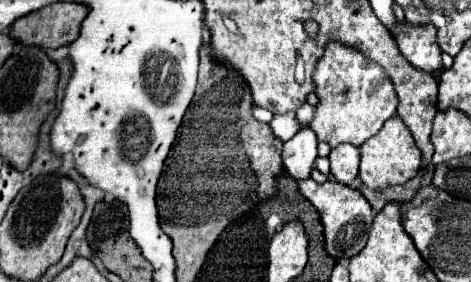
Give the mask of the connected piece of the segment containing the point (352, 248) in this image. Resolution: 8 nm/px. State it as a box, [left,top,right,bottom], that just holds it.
[298,179,374,261]

